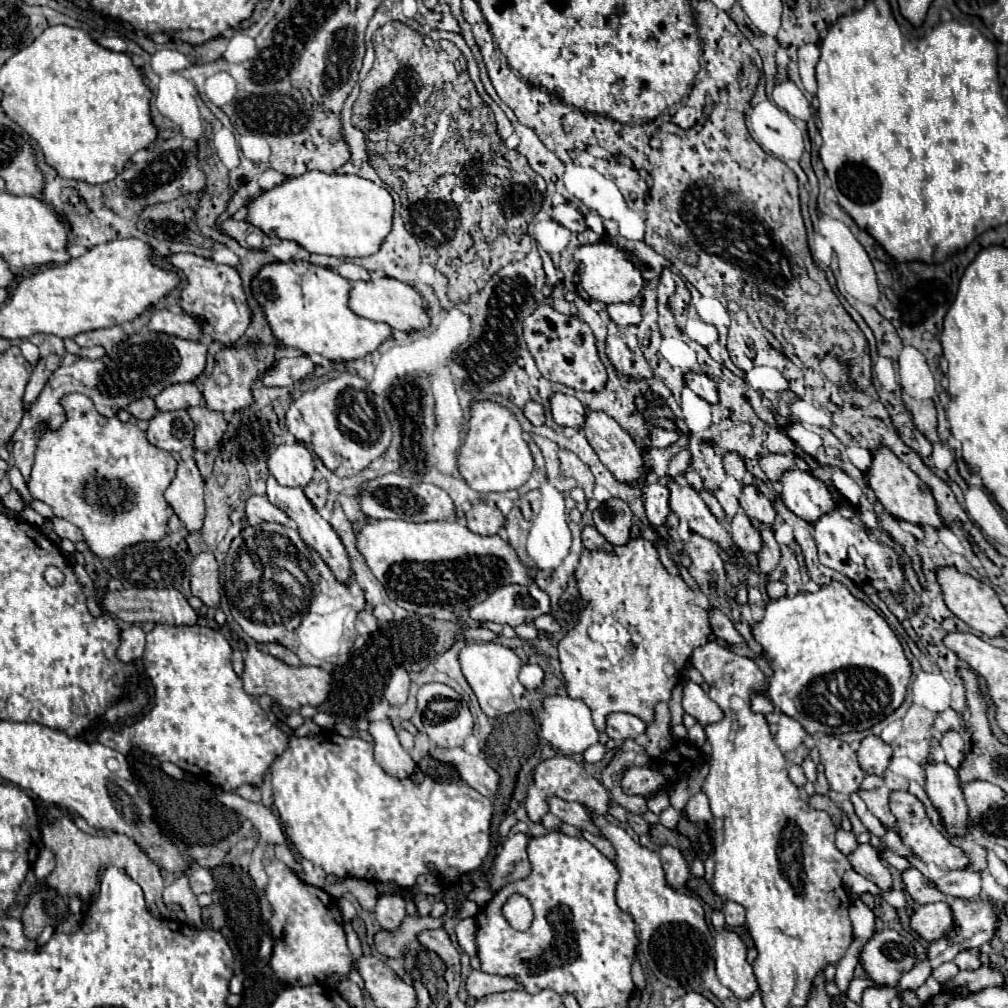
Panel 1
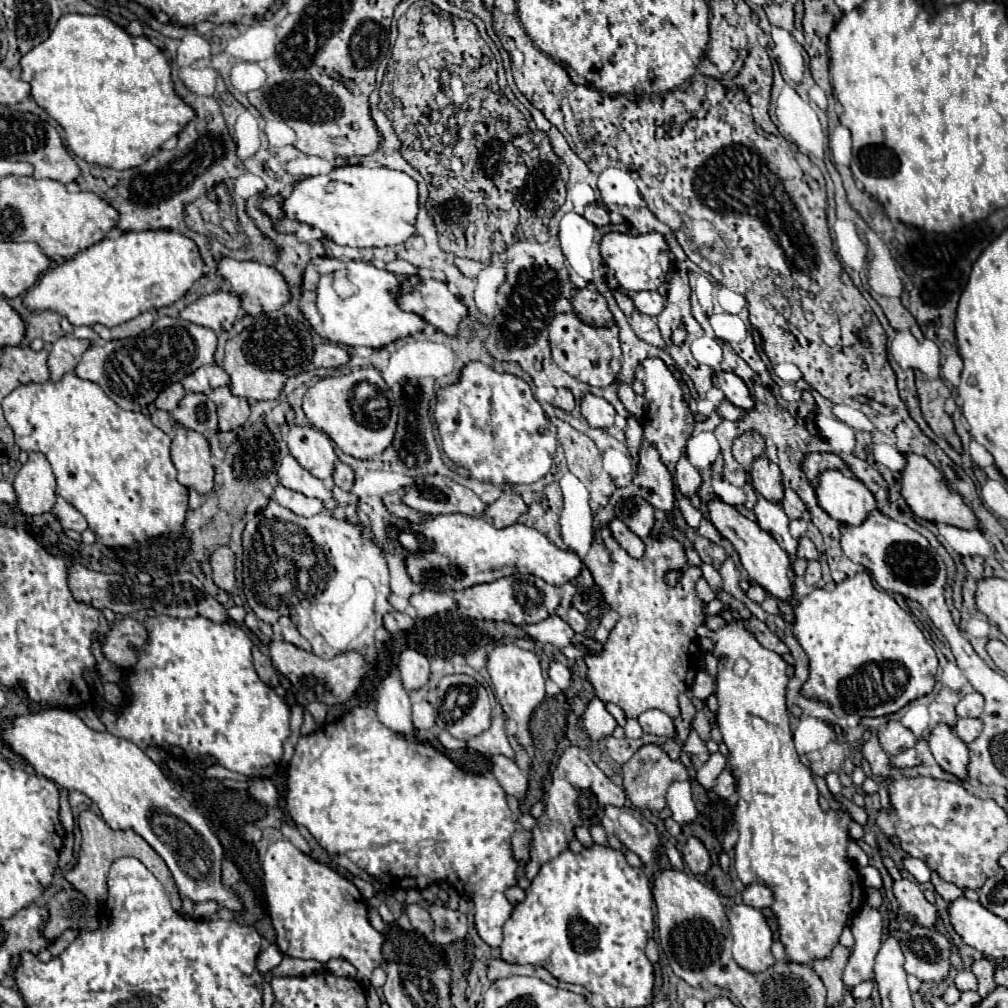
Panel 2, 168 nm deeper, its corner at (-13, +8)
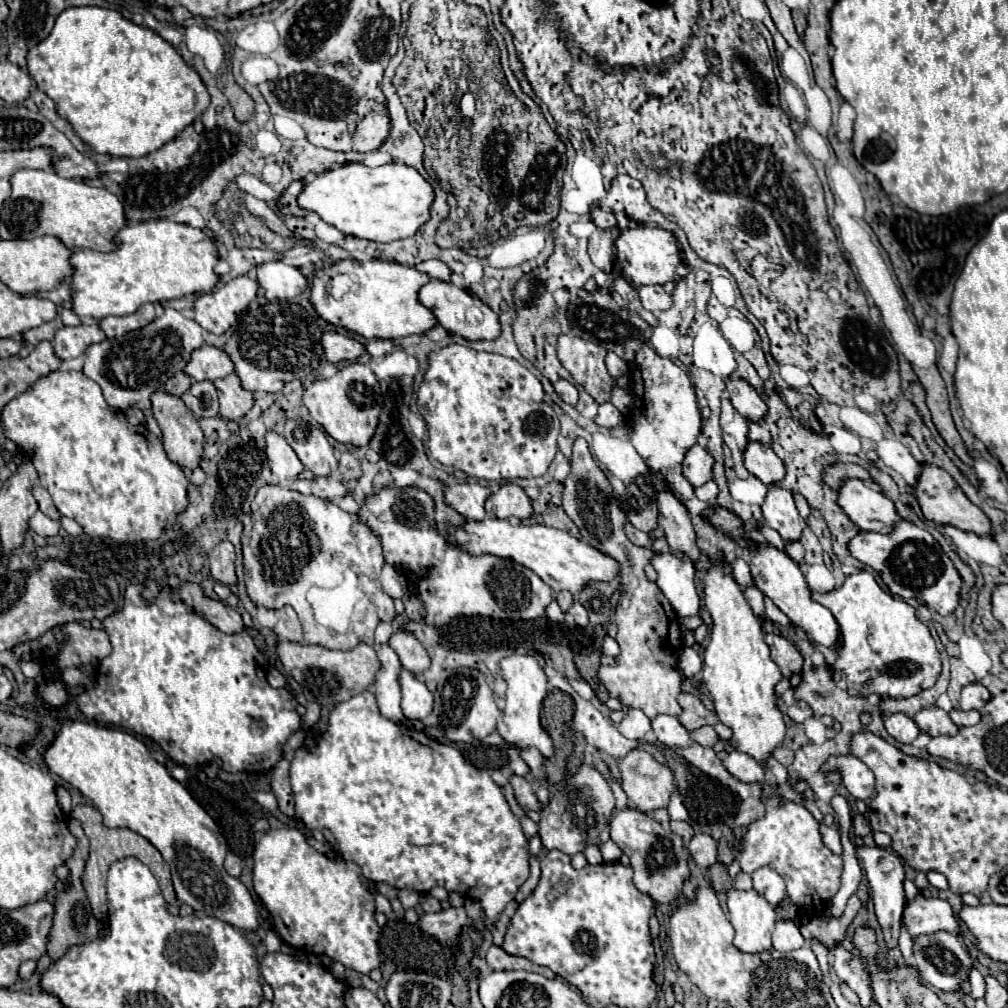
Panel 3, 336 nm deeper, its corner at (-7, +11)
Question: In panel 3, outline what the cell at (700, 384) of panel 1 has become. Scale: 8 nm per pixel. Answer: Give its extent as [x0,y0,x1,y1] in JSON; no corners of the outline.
[726,378,766,422]

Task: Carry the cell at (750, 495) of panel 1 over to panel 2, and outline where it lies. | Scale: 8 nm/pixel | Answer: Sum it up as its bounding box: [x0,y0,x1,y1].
[750,457,784,503]

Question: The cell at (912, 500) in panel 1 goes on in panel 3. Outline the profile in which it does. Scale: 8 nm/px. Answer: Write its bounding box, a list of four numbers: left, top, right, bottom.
[914,464,990,536]

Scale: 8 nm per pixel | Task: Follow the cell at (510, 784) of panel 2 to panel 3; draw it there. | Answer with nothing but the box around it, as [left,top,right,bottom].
[508,774,542,810]

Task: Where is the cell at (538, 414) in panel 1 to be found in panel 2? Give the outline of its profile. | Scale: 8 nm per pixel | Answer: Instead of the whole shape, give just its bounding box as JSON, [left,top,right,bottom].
[552,389,576,413]

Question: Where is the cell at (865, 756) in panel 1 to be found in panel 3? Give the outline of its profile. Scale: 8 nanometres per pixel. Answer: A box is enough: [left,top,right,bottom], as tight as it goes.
[884,714,920,744]

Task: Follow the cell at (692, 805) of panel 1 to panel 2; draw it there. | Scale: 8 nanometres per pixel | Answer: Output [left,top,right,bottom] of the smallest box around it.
[714,767,736,799]

